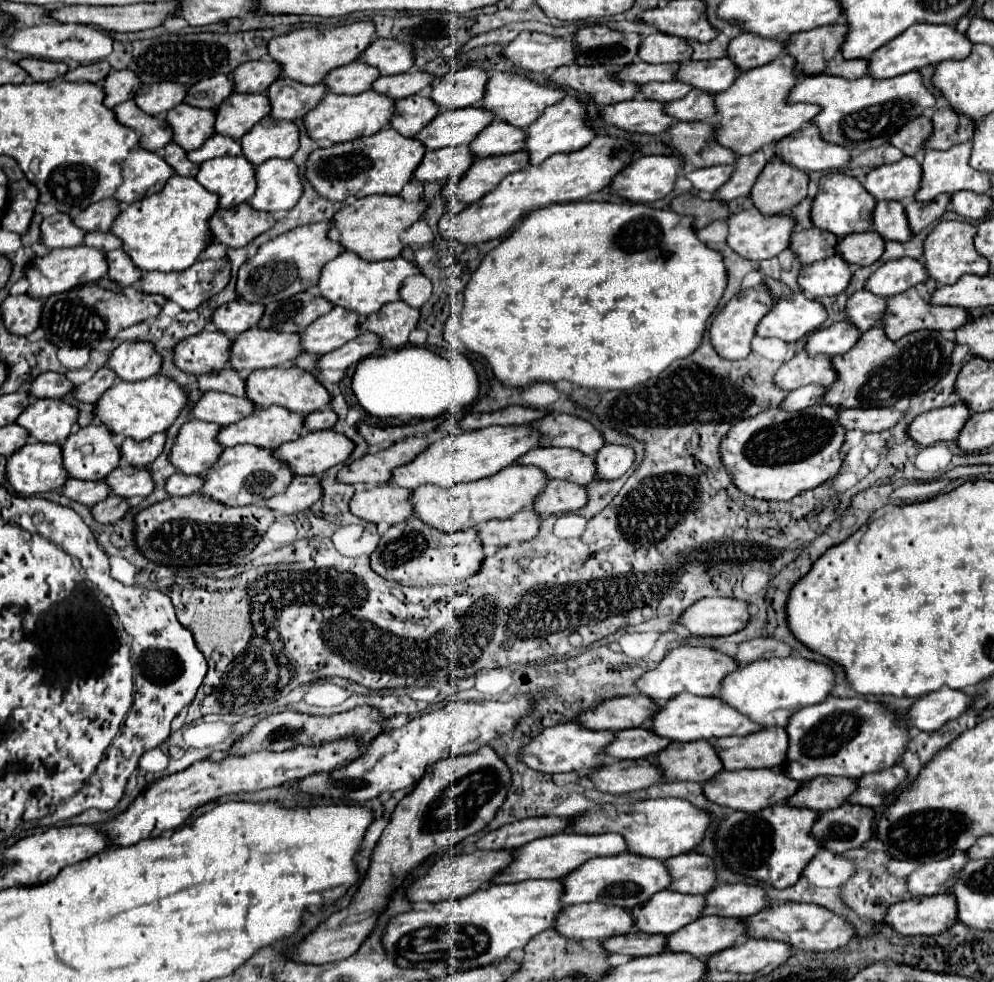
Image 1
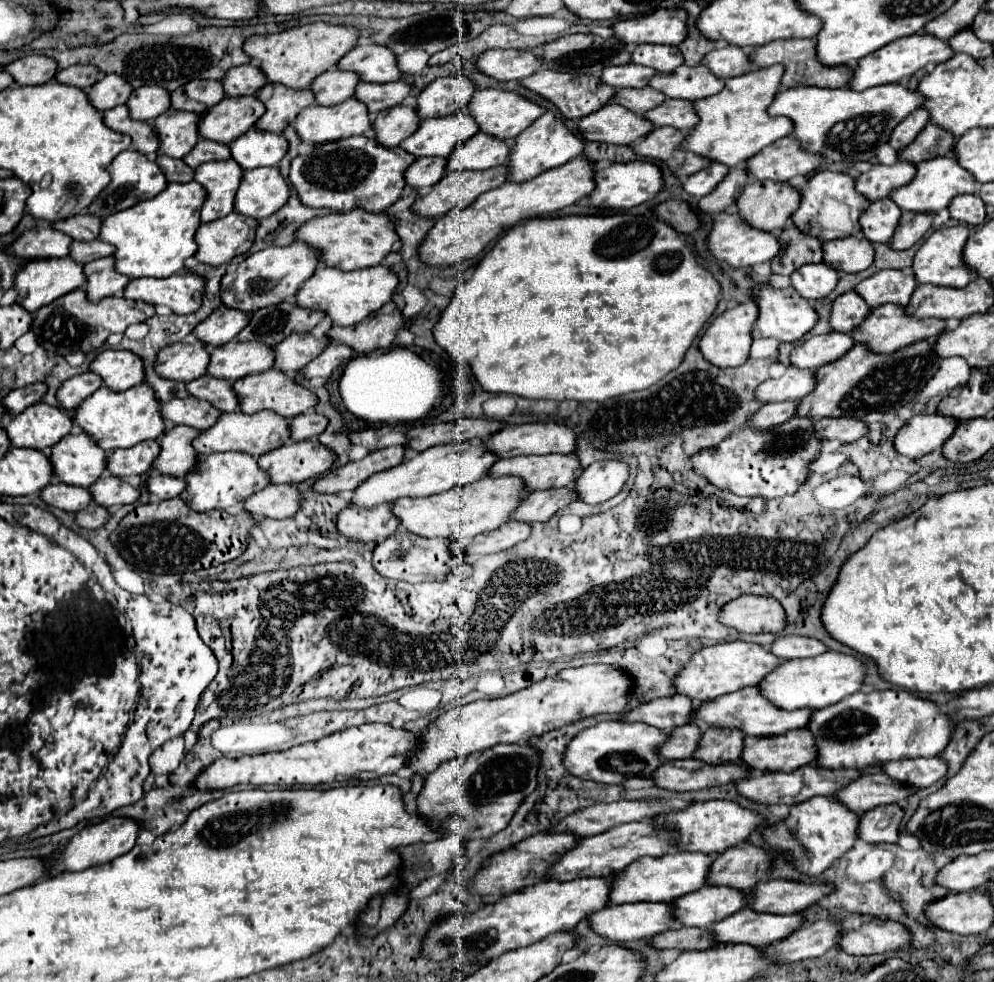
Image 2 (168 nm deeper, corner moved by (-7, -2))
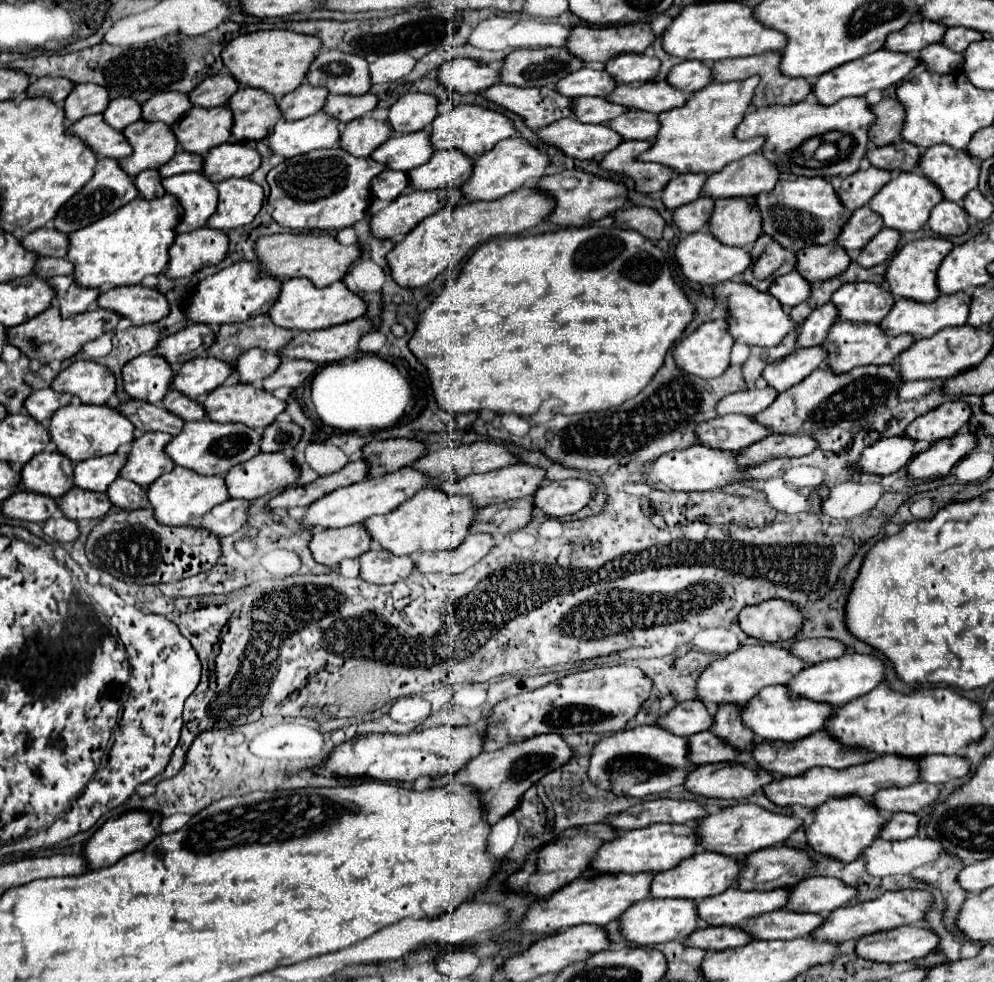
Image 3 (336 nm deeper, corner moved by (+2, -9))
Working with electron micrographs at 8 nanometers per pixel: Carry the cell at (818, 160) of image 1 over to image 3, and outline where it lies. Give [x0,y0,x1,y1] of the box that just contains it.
[703,152,779,198]

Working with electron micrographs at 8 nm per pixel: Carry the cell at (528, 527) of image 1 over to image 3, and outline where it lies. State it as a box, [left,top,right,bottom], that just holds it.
[413,534,495,574]

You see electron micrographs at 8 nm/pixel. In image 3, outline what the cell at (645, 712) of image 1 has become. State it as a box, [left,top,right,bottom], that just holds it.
[659,700,713,736]

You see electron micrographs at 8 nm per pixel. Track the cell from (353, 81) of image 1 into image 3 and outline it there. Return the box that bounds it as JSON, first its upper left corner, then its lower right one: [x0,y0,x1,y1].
[277,82,329,120]

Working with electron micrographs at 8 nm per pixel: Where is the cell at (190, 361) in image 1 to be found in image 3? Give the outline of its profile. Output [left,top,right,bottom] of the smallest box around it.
[121,354,173,404]

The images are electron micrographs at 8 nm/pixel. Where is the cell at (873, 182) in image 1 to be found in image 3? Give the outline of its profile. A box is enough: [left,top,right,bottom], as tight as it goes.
[837,166,891,212]

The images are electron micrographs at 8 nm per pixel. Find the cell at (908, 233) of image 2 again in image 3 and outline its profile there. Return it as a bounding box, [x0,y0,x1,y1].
[857,228,901,268]

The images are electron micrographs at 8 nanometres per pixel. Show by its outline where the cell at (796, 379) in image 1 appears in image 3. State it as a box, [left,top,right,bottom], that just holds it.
[717,386,777,416]

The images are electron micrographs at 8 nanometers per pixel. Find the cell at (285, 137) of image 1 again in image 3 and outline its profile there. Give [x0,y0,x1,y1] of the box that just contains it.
[203,144,261,182]

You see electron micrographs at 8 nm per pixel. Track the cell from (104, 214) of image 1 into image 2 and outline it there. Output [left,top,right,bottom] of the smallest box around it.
[54,213,102,241]

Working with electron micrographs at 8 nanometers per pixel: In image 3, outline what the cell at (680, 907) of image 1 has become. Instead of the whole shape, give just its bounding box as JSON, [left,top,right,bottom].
[697,886,791,926]

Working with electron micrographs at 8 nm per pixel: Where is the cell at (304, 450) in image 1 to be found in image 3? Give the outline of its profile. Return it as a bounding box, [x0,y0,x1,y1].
[225,452,299,500]

